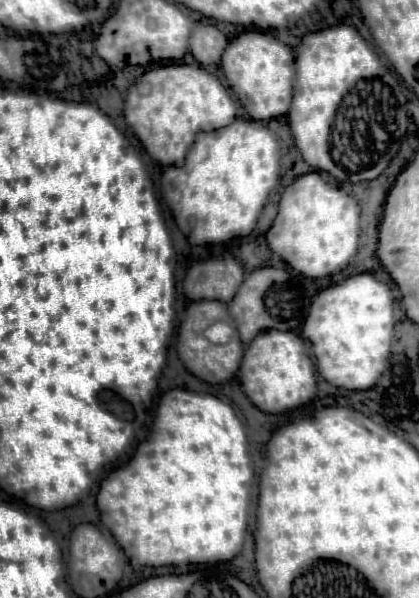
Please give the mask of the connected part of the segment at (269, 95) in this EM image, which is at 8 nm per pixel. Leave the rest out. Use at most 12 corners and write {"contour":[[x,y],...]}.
{"contour":[[271,33],[229,43],[221,69],[255,121],[287,115],[295,57]]}

